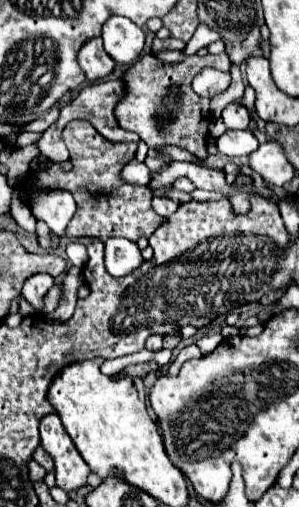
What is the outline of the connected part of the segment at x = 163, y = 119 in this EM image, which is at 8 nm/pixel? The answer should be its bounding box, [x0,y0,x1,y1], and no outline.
[115,53,231,159]

